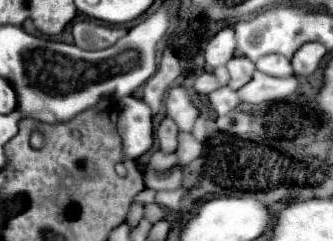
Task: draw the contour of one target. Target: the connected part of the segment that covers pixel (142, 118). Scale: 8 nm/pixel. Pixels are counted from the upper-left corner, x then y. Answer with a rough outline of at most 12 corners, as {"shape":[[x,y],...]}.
{"shape":[[120,99],[118,133],[128,159],[152,147],[152,111]]}

